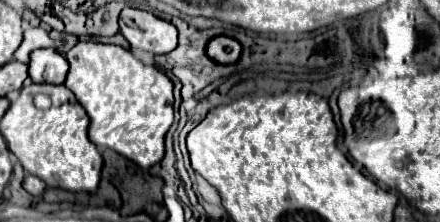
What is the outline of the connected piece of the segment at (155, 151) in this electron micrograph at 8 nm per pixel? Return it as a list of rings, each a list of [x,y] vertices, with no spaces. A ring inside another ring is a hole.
[[[77,43],[67,51],[69,73],[65,79],[65,87],[73,91],[77,101],[85,107],[91,123],[89,123],[89,139],[95,145],[109,147],[119,155],[135,161],[139,167],[149,169],[157,161],[161,161],[165,153],[165,133],[173,123],[173,83],[161,73],[157,67],[143,65],[137,61],[127,49],[119,45],[103,45],[103,43]]]

